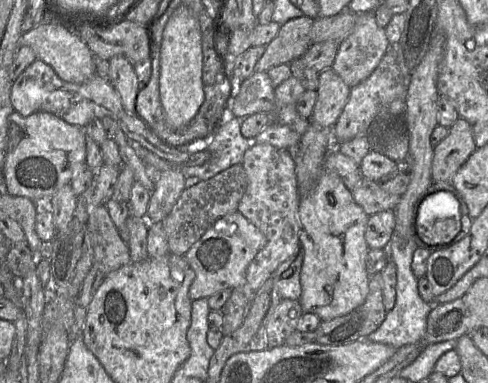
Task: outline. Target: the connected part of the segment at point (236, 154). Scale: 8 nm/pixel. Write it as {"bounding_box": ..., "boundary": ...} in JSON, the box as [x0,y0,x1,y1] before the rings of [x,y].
{"bounding_box":[179,107,256,180],"boundary":[[[227,107],[222,122],[215,131],[202,140],[192,142],[198,144],[198,151],[209,151],[208,160],[199,166],[181,165],[179,170],[183,176],[196,176],[200,180],[207,180],[242,163],[245,152],[256,143],[255,138],[248,139],[241,134],[242,119],[244,118],[235,117]]]}

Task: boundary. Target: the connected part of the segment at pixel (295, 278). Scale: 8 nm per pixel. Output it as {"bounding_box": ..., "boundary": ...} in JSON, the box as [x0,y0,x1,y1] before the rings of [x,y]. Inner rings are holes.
{"bounding_box":[272,248,304,299],"boundary":[[[300,248],[272,273],[275,288],[281,299],[300,299],[302,293],[300,274],[303,260],[304,250]]]}

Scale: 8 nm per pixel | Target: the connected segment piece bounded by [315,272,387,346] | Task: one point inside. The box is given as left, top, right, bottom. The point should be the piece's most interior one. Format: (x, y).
(365, 319)

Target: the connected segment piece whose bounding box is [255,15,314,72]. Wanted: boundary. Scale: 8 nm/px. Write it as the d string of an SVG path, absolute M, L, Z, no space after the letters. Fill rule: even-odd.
M303 15L281 26L277 36L267 45L263 56L255 66L255 72L267 72L269 69L289 64L301 58L312 46L311 29L313 21Z

